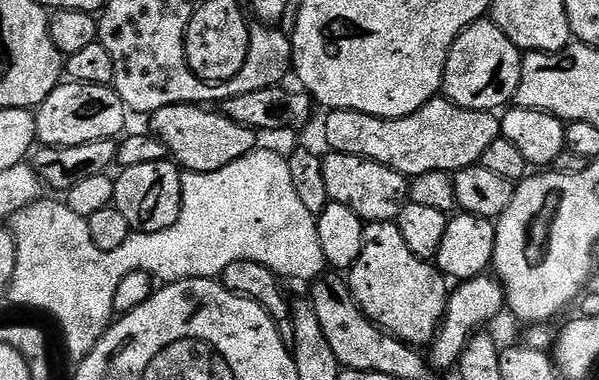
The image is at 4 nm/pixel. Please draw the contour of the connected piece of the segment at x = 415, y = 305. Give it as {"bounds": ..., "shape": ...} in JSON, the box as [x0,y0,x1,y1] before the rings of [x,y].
{"bounds":[349,221,448,347],"shape":[[[372,221],[364,224],[361,255],[357,257],[355,265],[349,270],[349,284],[361,312],[380,329],[392,333],[399,341],[416,347],[430,346],[435,340],[447,310],[448,278],[444,277],[432,262],[417,259],[417,255],[409,251],[409,246],[405,244],[405,239],[401,236],[395,221]]]}

